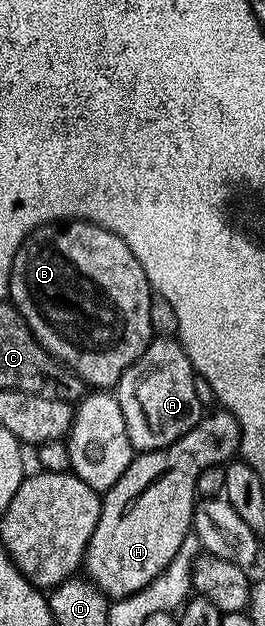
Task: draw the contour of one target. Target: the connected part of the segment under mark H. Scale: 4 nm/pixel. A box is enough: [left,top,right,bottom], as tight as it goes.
[83,410,241,600]

